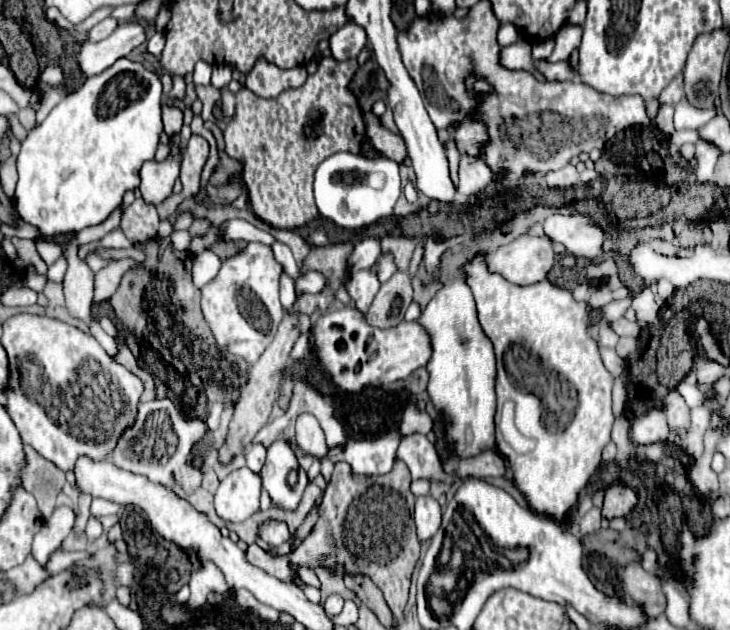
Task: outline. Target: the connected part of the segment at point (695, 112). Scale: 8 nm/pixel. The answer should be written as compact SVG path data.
M680 102L674 112L674 126L676 126L676 130L686 130L686 128L694 130L694 128L704 126L712 118L714 118L714 108L698 110L698 108L690 106L688 102Z

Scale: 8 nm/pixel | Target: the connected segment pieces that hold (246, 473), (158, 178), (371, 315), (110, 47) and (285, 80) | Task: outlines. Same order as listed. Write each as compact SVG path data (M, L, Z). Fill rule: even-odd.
M238 468L230 472L214 494L214 506L218 516L228 522L242 522L258 510L262 490L260 474L250 468Z
M174 136L174 148L172 156L164 162L146 162L140 170L140 194L146 204L160 204L172 194L172 186L180 172L180 154L178 154L178 138Z
M396 272L388 282L384 282L374 296L366 312L366 320L370 326L390 328L404 320L404 312L412 302L412 284L410 276L404 272Z
M138 22L120 24L108 38L100 42L82 42L78 50L78 68L84 76L94 76L112 66L120 56L146 42L146 30Z
M258 62L250 74L246 74L246 88L258 94L260 98L276 98L288 88L302 86L306 82L306 68L296 66L290 70L278 70L266 62Z

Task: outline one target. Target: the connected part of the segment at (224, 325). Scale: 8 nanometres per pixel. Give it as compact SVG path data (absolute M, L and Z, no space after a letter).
M250 242L238 254L222 260L216 278L200 288L204 320L222 350L242 356L248 364L254 364L264 354L282 320L282 306L278 298L280 276L282 266L276 262L272 248Z

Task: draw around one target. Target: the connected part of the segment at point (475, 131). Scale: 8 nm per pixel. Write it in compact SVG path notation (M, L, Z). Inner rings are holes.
M470 118L464 120L460 126L454 126L452 138L456 140L460 152L474 154L476 158L482 158L482 156L480 156L480 146L488 140L488 136L486 136L486 126L484 126L482 122L470 120Z

